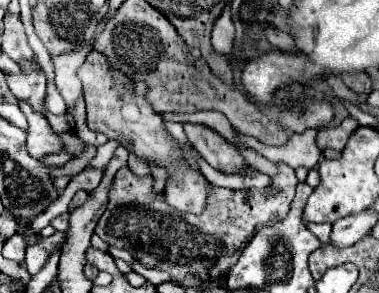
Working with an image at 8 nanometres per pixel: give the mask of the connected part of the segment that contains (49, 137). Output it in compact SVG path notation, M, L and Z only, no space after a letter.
M18 101L22 113L28 119L28 131L26 131L26 151L34 159L42 159L44 155L58 153L62 149L62 143L58 135L52 131L48 121L40 117L38 111L32 111L32 105L28 101Z

